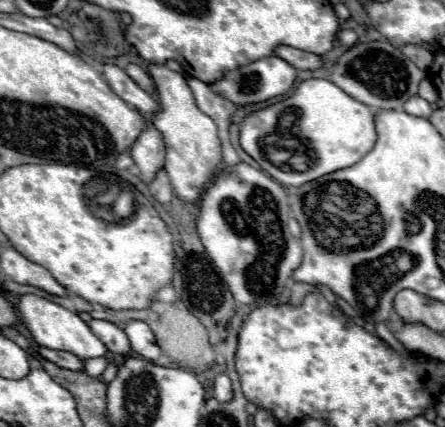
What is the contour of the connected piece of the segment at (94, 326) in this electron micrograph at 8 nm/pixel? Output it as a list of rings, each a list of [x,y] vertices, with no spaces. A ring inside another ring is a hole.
[[[93,319],[89,323],[91,331],[105,343],[105,347],[115,353],[115,355],[129,355],[131,353],[131,343],[125,335],[125,331],[121,331],[117,325],[109,323],[109,321],[97,321]]]

